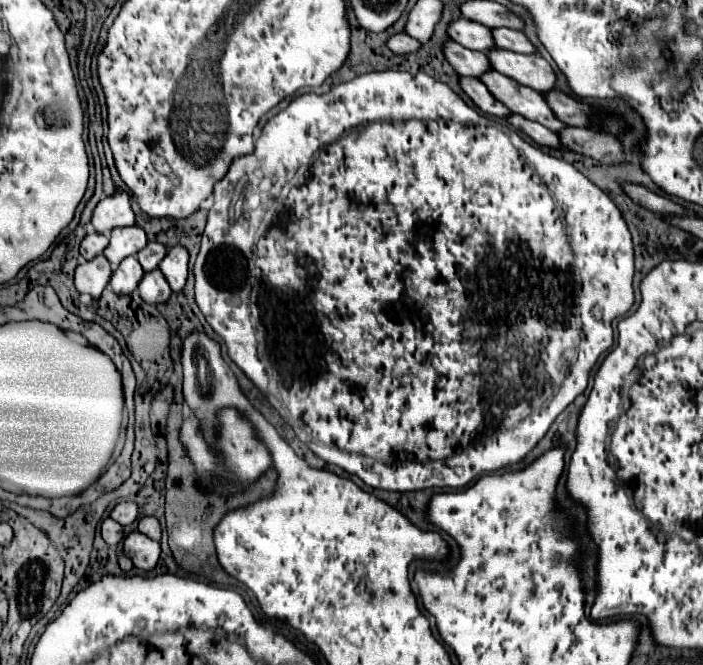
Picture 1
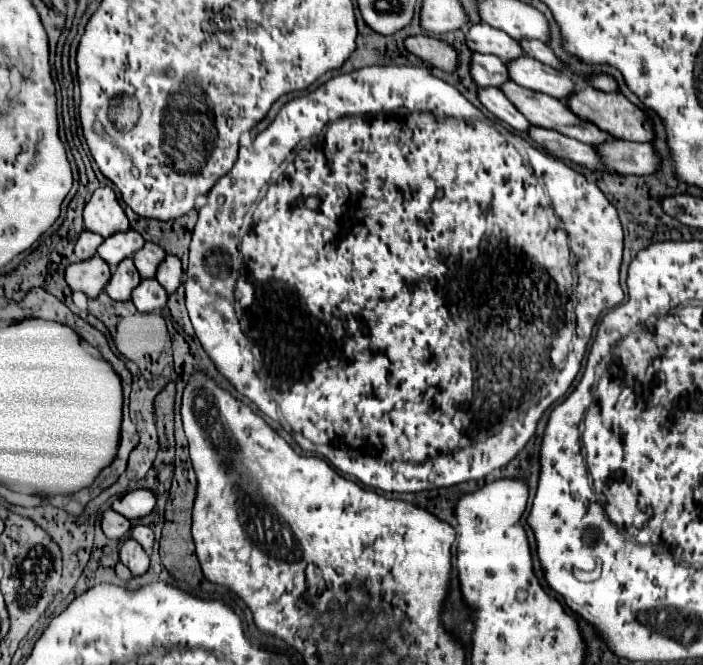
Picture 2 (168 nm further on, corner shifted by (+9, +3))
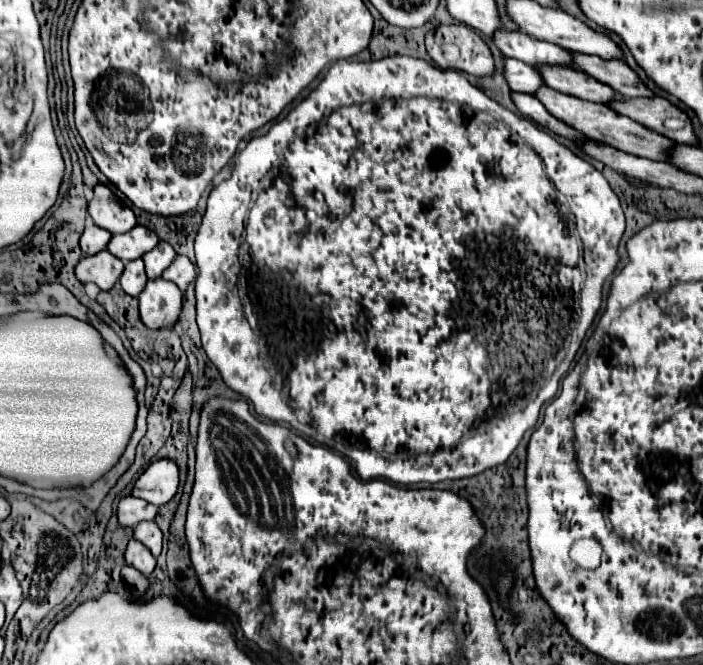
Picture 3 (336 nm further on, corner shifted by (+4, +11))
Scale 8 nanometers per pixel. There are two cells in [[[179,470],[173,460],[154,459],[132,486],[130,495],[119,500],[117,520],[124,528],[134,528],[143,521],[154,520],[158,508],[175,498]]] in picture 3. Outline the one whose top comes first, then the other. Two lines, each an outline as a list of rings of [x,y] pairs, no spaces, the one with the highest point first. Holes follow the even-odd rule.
[[[154,459],[132,486],[131,496],[161,507],[175,498],[179,486],[179,470],[173,460]]]
[[[131,495],[121,498],[118,503],[117,520],[124,528],[134,528],[140,522],[154,520],[158,512],[158,507]]]

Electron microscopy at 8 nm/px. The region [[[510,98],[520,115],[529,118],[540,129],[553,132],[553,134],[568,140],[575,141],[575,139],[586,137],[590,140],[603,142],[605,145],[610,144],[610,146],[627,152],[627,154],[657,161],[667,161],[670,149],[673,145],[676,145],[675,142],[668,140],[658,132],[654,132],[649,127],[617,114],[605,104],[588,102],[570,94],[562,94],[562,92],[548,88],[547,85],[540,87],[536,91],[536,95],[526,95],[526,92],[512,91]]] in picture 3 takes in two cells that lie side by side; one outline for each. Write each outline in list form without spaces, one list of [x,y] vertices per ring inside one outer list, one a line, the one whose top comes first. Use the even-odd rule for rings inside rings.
[[[547,85],[540,87],[536,91],[536,98],[545,106],[549,114],[552,114],[552,116],[557,117],[557,120],[561,120],[561,122],[568,124],[569,127],[583,134],[583,137],[603,142],[605,145],[610,144],[610,146],[627,152],[627,154],[633,154],[633,156],[649,160],[667,161],[670,149],[672,149],[673,145],[676,145],[675,142],[668,140],[658,132],[654,132],[649,127],[634,122],[626,116],[617,114],[617,112],[614,112],[612,108],[605,104],[588,102],[570,94],[562,94],[562,92],[548,88]]]
[[[511,92],[510,98],[513,105],[517,107],[520,115],[529,118],[536,126],[544,131],[553,132],[557,136],[562,136],[568,140],[575,141],[575,139],[584,139],[583,134],[577,132],[568,124],[557,120],[557,117],[549,114],[545,106],[537,100],[536,95],[526,95],[526,92]]]

